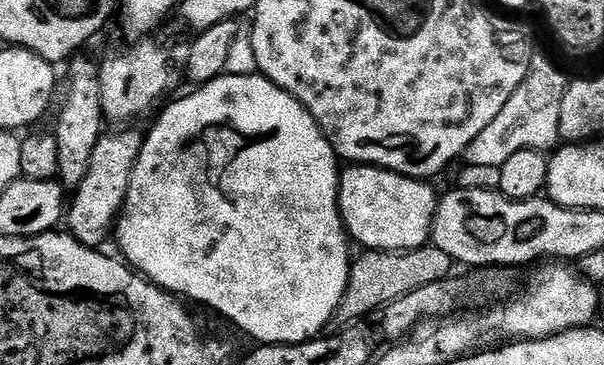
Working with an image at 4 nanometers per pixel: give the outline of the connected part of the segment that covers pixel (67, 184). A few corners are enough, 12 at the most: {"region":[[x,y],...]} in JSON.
{"region":[[80,54],[54,131],[58,179],[86,178],[105,131],[100,64]]}

